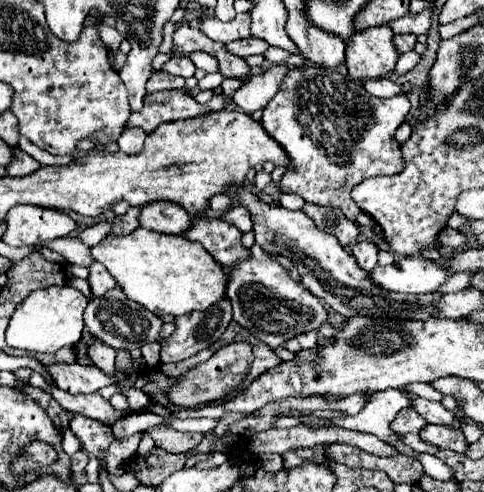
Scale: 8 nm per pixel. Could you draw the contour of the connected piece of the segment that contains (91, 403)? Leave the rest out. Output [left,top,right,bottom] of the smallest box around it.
[52,386,126,424]

